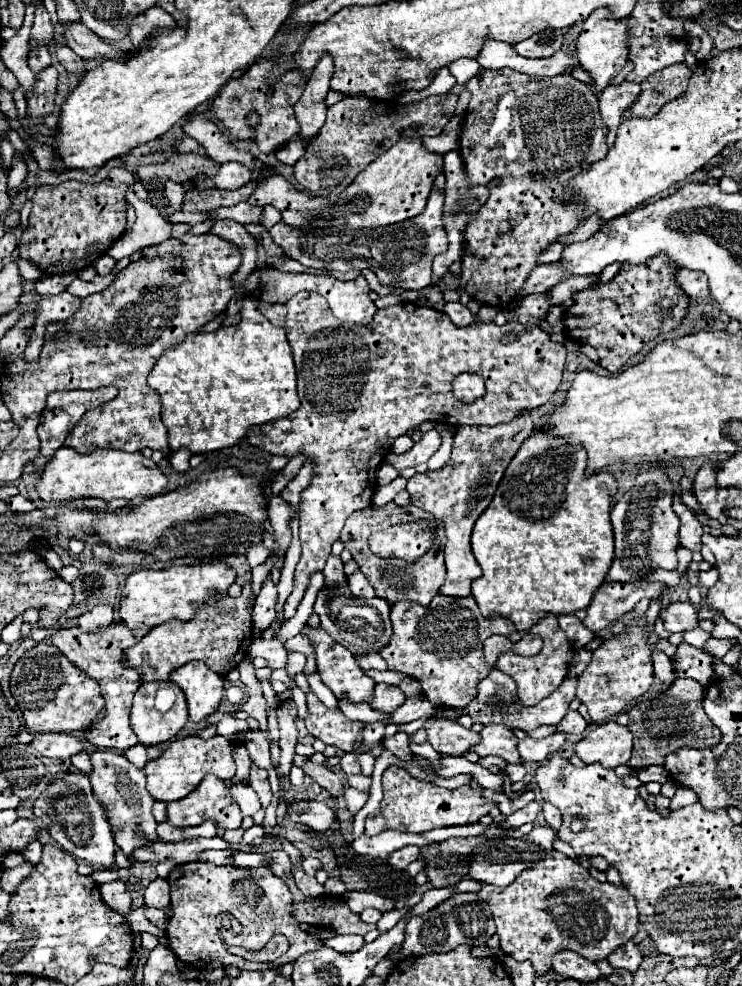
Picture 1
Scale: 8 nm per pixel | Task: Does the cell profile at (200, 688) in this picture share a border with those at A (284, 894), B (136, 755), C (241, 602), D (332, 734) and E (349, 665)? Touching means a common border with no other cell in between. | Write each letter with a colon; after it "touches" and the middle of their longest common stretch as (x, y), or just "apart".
A: apart
B: apart
C: touches (197, 660)
D: apart
E: apart

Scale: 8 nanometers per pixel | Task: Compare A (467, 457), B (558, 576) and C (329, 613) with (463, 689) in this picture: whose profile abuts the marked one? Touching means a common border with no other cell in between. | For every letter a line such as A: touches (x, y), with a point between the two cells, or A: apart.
A: touches (454, 596)
B: touches (496, 612)
C: touches (391, 628)

